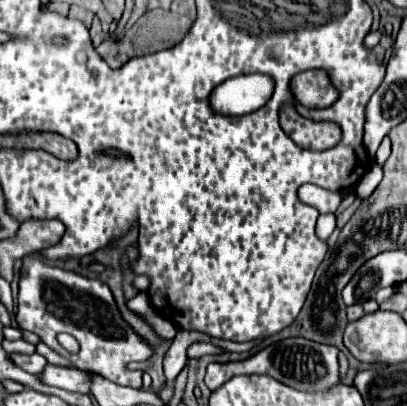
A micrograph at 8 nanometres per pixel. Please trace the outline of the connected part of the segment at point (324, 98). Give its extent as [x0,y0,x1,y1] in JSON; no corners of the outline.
[291,70,337,108]

